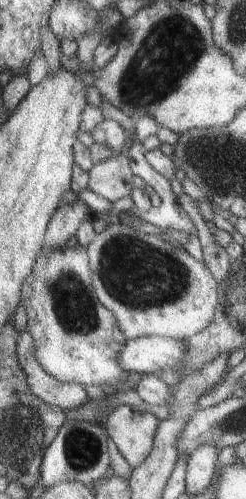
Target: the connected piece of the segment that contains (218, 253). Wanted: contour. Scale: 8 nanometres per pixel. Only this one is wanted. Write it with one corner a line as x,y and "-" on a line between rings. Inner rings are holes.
198,220
198,232
200,232
200,240
202,240
202,248
204,248
204,261
206,266
210,269
210,272
216,278
216,282
222,282
226,278
226,274
229,274
230,258
226,254
225,248
220,246
210,228
206,226
204,220

